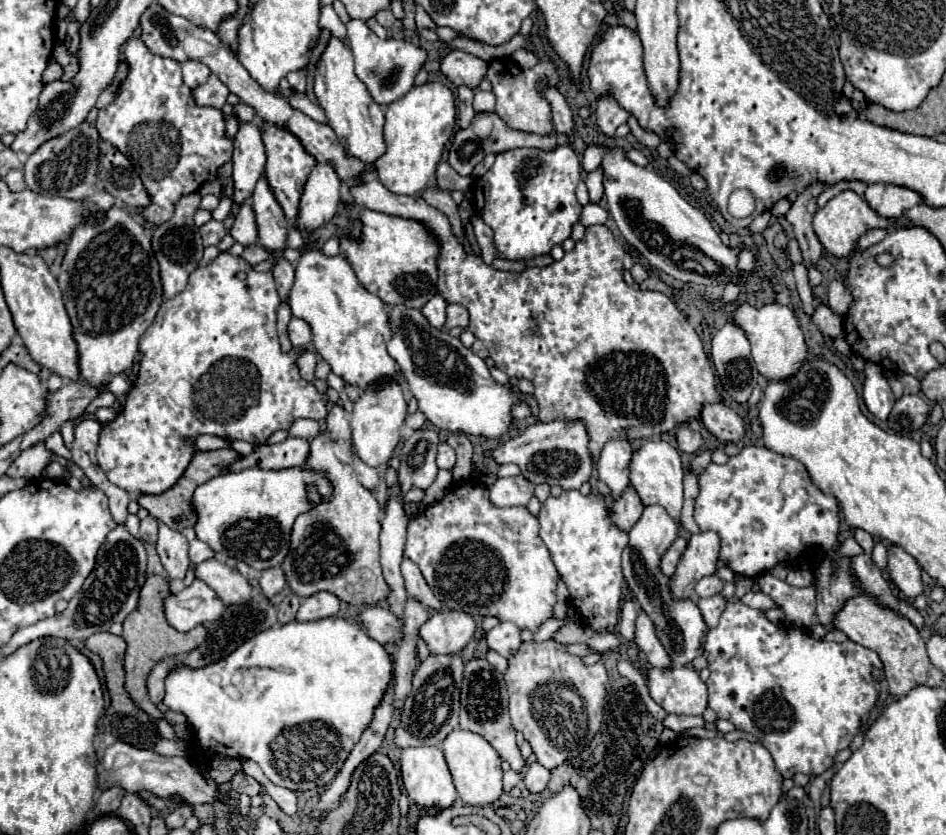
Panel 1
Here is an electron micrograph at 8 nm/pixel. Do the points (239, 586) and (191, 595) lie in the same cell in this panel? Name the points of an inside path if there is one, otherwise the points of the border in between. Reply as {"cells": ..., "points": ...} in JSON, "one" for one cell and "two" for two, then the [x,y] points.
{"cells":"two","points":[[196,578],[208,584],[220,597],[225,607]]}

